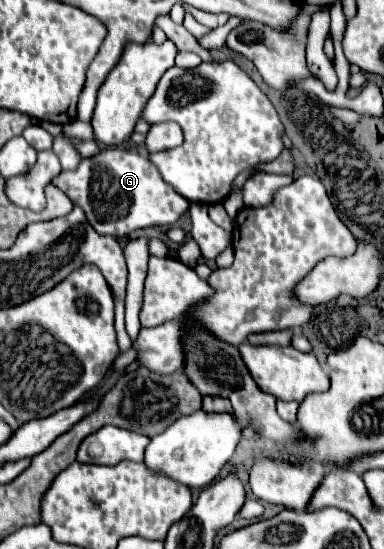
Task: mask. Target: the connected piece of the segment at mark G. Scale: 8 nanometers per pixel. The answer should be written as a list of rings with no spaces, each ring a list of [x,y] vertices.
[[[107,148],[97,152],[91,158],[81,158],[81,164],[77,166],[77,170],[61,170],[53,180],[53,186],[57,186],[59,190],[63,190],[69,200],[79,206],[85,216],[87,222],[99,232],[99,234],[109,234],[109,236],[127,236],[133,230],[139,228],[147,228],[147,226],[163,226],[163,224],[173,224],[177,222],[187,210],[189,210],[189,200],[185,200],[183,196],[179,196],[159,174],[159,170],[143,156],[131,152],[131,150],[123,150],[123,148]]]

